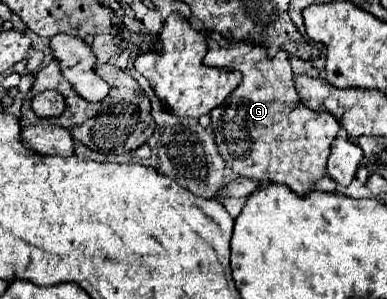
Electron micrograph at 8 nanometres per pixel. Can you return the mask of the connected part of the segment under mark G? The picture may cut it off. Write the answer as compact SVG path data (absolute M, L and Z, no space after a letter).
M210 31L208 53L204 61L206 65L212 65L212 67L218 65L218 67L228 67L228 69L238 69L244 75L242 83L230 93L230 97L220 107L210 111L216 147L222 159L226 161L226 165L230 165L238 177L256 179L256 181L262 181L262 185L282 183L282 185L288 185L296 195L306 195L318 179L326 177L330 145L340 131L340 123L334 115L312 111L300 101L294 89L294 75L290 69L288 53L278 51L274 57L270 57L266 47L254 41L234 41L234 39L222 37L216 31Z

